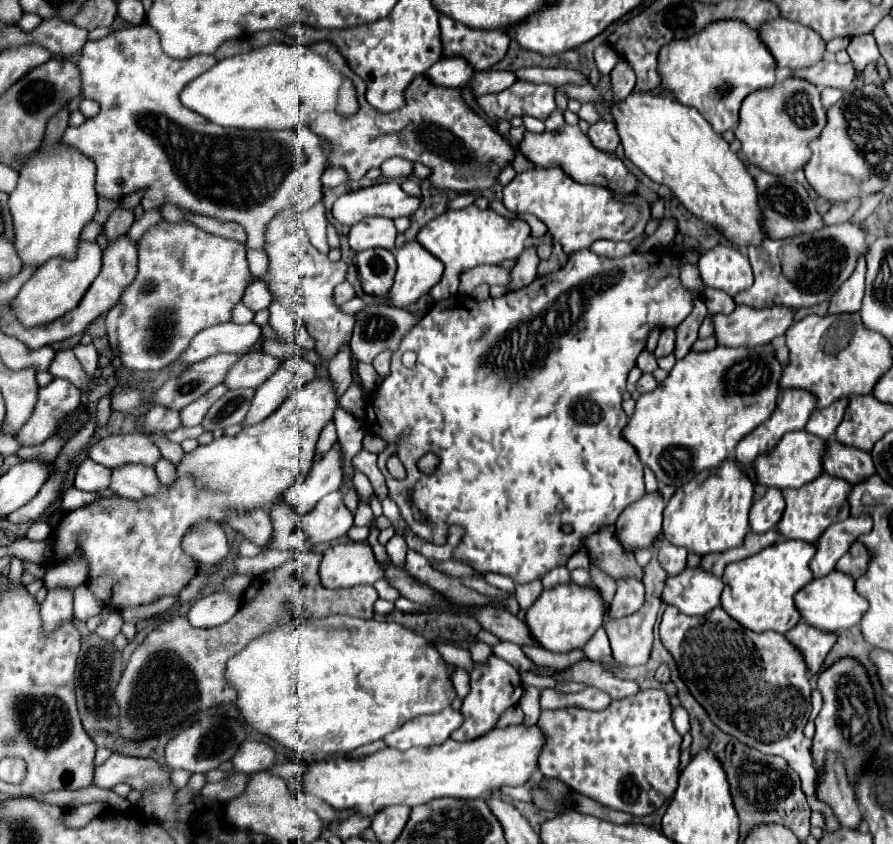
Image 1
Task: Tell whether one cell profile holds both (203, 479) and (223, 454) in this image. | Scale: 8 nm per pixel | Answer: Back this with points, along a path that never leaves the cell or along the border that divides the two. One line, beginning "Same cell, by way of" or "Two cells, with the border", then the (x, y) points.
Same cell, by way of (221, 473)

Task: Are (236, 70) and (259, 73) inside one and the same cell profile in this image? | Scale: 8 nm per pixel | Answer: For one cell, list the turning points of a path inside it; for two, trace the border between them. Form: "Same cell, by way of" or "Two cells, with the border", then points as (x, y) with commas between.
Same cell, by way of (236, 65), (248, 67)

